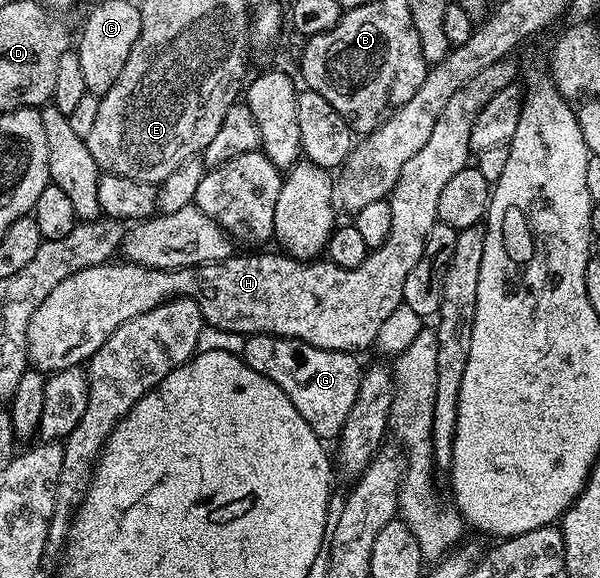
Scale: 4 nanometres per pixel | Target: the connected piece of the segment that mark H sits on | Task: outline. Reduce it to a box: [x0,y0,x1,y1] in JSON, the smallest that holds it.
[26,58,516,374]

